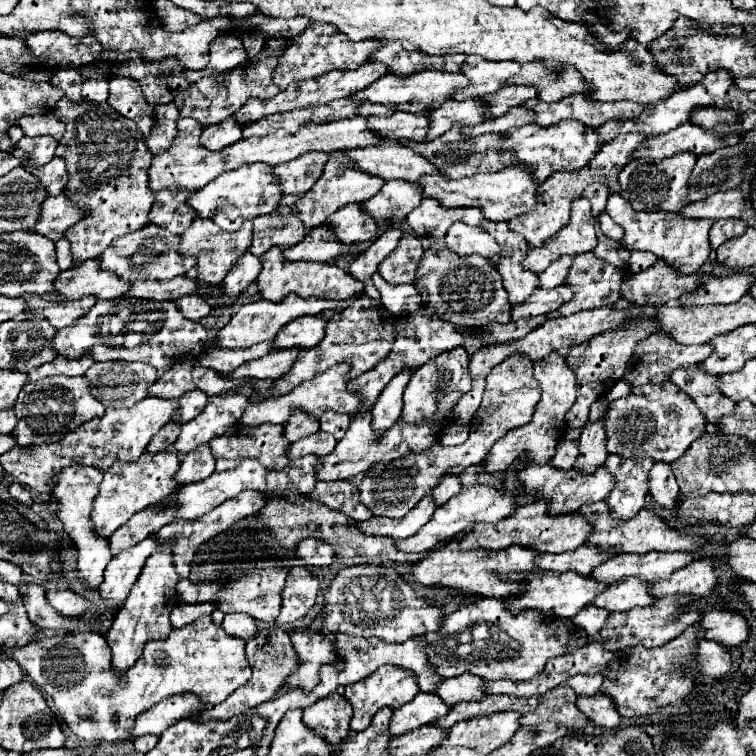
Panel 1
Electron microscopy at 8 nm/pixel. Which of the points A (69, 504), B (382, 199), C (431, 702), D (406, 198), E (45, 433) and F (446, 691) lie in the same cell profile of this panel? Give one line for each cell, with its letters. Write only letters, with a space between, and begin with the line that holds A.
A
B D
C
E
F

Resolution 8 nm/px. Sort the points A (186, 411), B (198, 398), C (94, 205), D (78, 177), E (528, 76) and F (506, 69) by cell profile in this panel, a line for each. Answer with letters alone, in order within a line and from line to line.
A B
C D
E
F

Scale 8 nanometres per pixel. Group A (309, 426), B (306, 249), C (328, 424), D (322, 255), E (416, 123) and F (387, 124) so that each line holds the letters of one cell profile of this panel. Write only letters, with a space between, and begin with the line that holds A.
A
B D
C
E F

